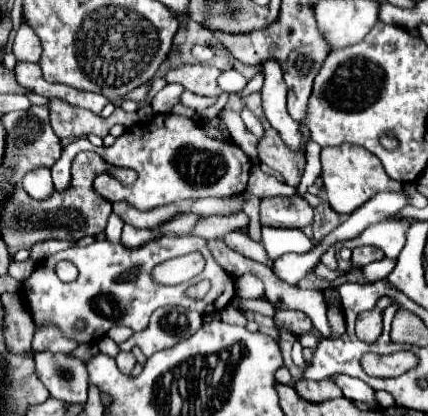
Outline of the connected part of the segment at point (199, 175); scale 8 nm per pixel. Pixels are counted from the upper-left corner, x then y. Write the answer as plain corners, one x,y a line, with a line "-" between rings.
173,114
155,116
149,124
131,126
117,138
117,142
107,148
93,148
87,138
77,138
69,146
63,148
63,158
55,162
51,168
55,190
63,192
69,188
71,180
71,160
81,150
95,150
101,158
111,164
133,168
137,172
137,182
133,186
117,184
115,178
109,174
101,174
93,188
99,196
109,202
127,202
137,210
153,210
159,206
167,206
179,200
197,200
197,198
229,198
235,194
243,194
247,188
247,178
251,170
251,158
233,142
219,144
205,136
203,128
197,128
197,122
191,118
175,118

